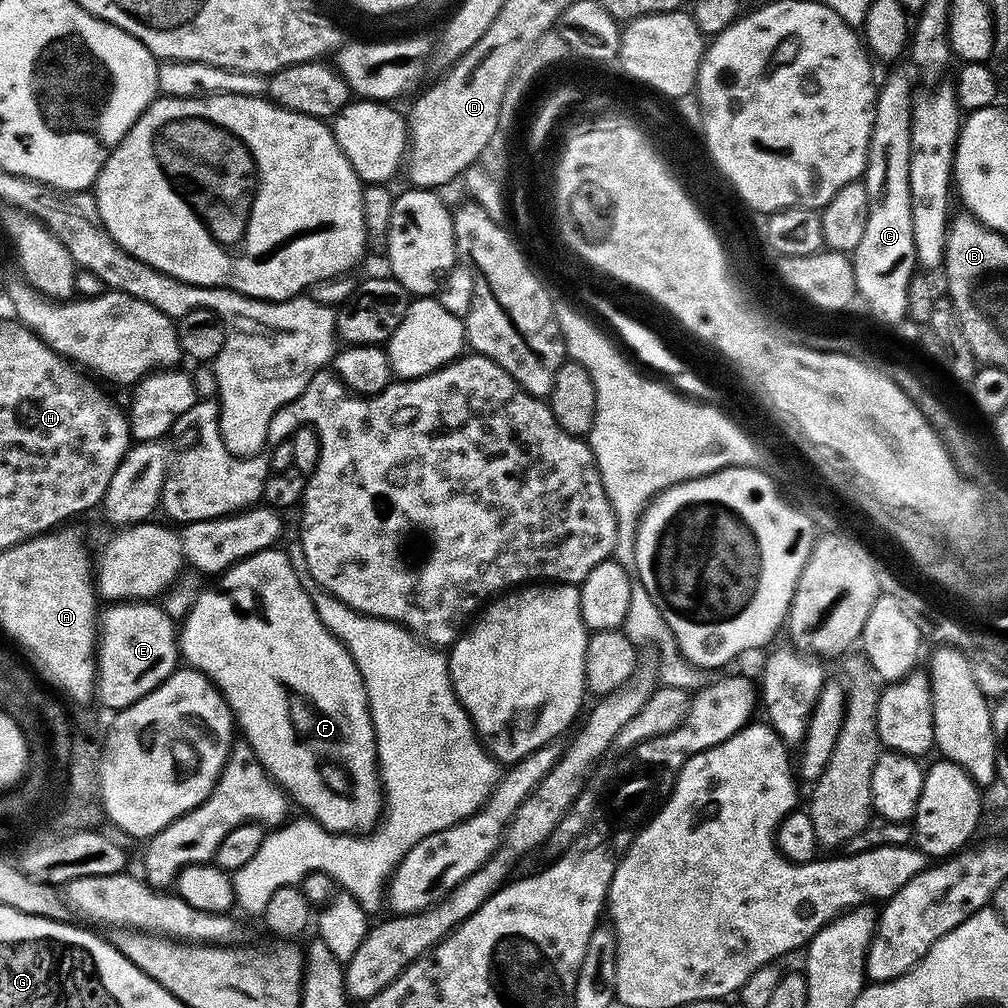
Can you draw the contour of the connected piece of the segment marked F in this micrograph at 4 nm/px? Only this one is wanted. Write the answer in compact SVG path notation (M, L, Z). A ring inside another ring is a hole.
M279 547L267 548L264 552L254 554L245 560L239 560L215 577L216 585L208 588L192 604L188 617L178 628L178 647L183 663L190 668L205 672L216 689L224 696L228 709L232 711L235 727L243 739L252 748L252 753L266 770L266 774L284 789L289 801L296 804L322 827L331 832L345 834L367 834L380 823L384 811L384 790L380 782L380 770L376 758L376 735L372 725L372 715L368 709L366 686L362 682L362 674L354 662L354 658L344 649L344 643L321 622L308 597L308 591L300 580L300 572L288 561L287 551Z

